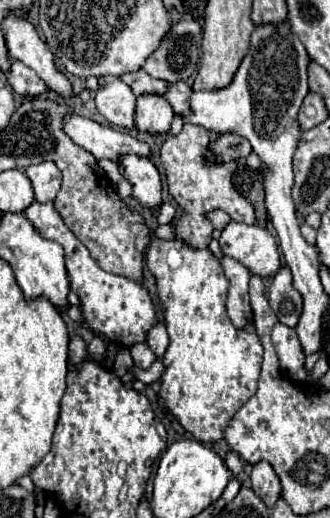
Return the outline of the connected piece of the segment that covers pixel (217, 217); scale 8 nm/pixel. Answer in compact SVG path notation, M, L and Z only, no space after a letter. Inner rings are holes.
M215 209L215 211L209 211L209 213L205 213L205 217L213 223L213 227L217 229L217 231L221 231L231 219L229 219L229 215L225 213L225 211L219 211L219 209Z

